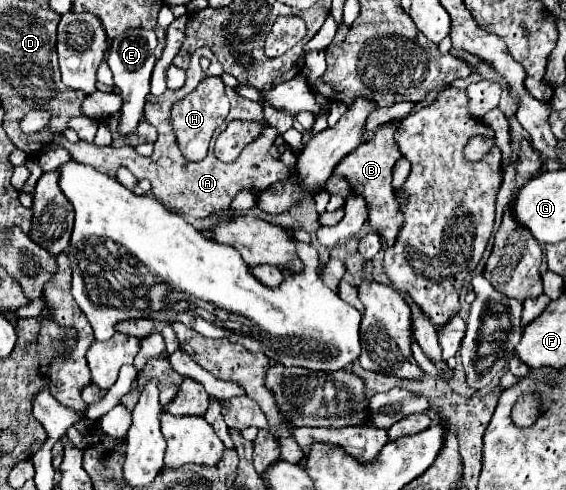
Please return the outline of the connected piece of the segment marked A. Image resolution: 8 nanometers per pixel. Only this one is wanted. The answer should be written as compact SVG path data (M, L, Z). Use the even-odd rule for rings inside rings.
M202 47L198 49L194 55L192 55L192 61L190 61L190 69L186 71L186 85L180 89L180 91L166 91L164 95L160 97L154 97L154 95L148 95L146 99L146 117L150 123L154 123L154 127L158 129L158 139L154 143L154 153L150 157L144 157L139 155L135 148L131 146L124 146L121 148L113 148L111 145L96 147L94 143L70 143L66 141L64 137L54 137L54 141L58 145L62 145L64 149L68 149L72 153L72 159L78 161L78 163L84 163L84 165L90 165L94 167L96 171L102 171L106 173L108 177L116 177L116 171L119 167L126 167L130 169L138 179L150 179L152 181L152 193L154 197L164 203L170 211L176 211L184 217L210 217L210 215L216 215L218 211L226 211L230 207L230 201L236 197L238 191L262 191L266 189L268 185L272 185L274 181L280 181L280 179L286 179L288 177L288 167L280 161L280 159L274 159L268 151L272 147L272 143L276 141L278 137L278 131L274 131L274 127L270 127L270 131L264 131L260 139L252 141L244 151L242 151L242 159L240 161L234 161L234 163L222 163L216 159L214 151L210 149L210 155L204 159L204 161L188 161L184 159L184 155L180 153L178 149L178 143L174 139L174 133L168 125L168 111L172 109L174 101L178 99L184 99L188 93L192 93L196 89L196 85L200 81L204 81L206 77L210 75L222 75L222 65L220 61L214 57L214 53L208 49L208 47ZM206 57L210 61L208 69L202 69L200 67L200 59Z

